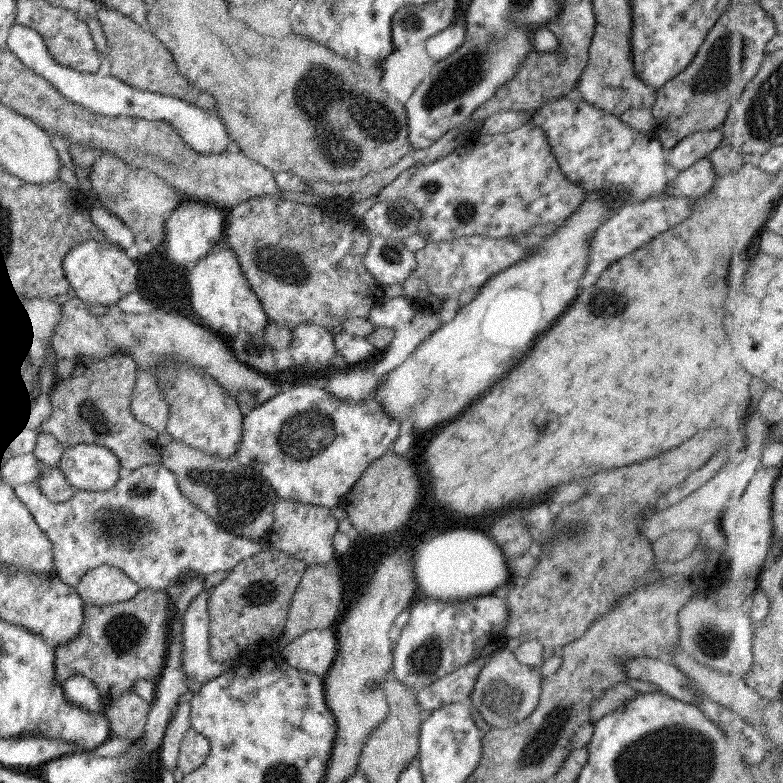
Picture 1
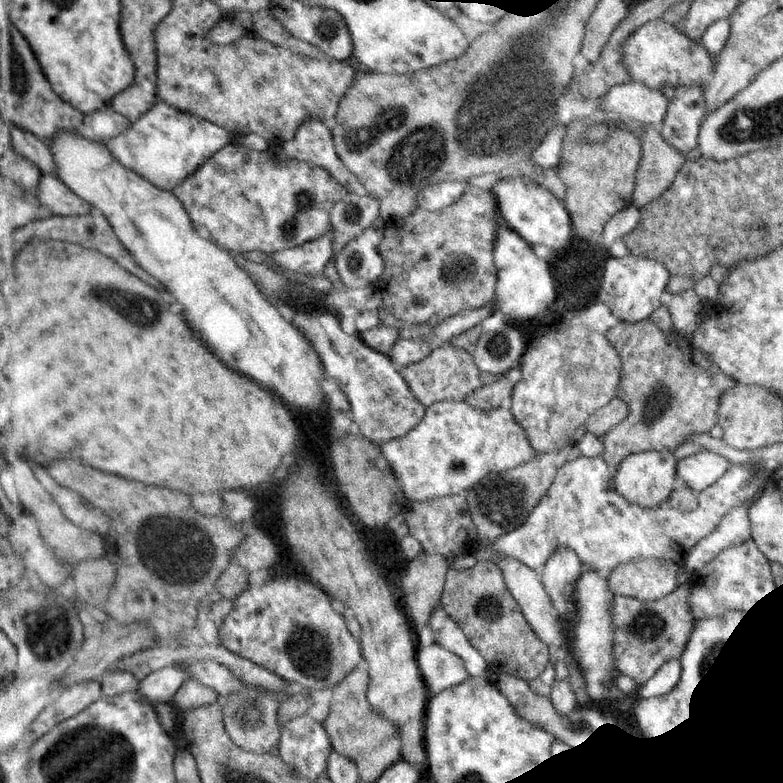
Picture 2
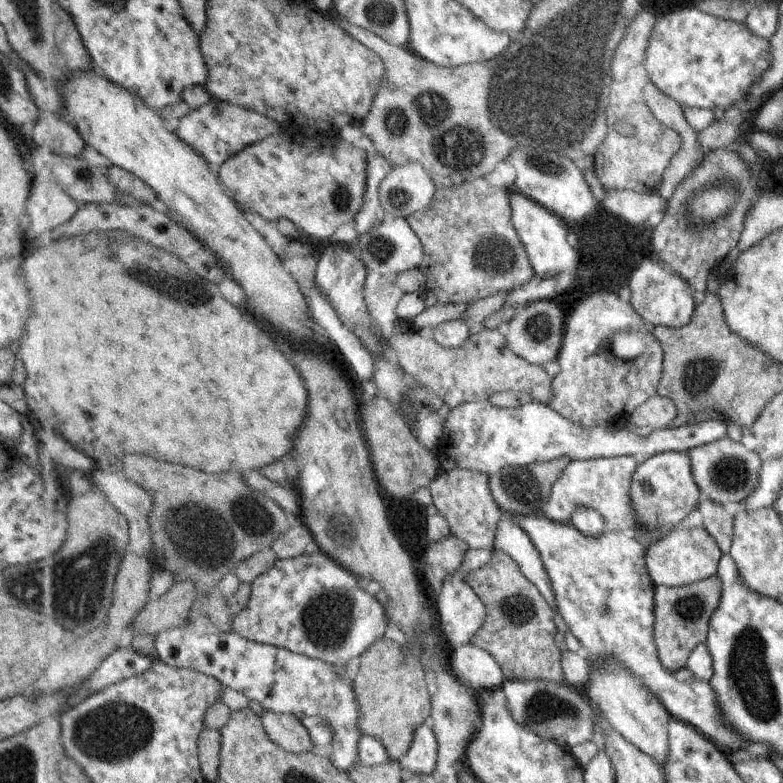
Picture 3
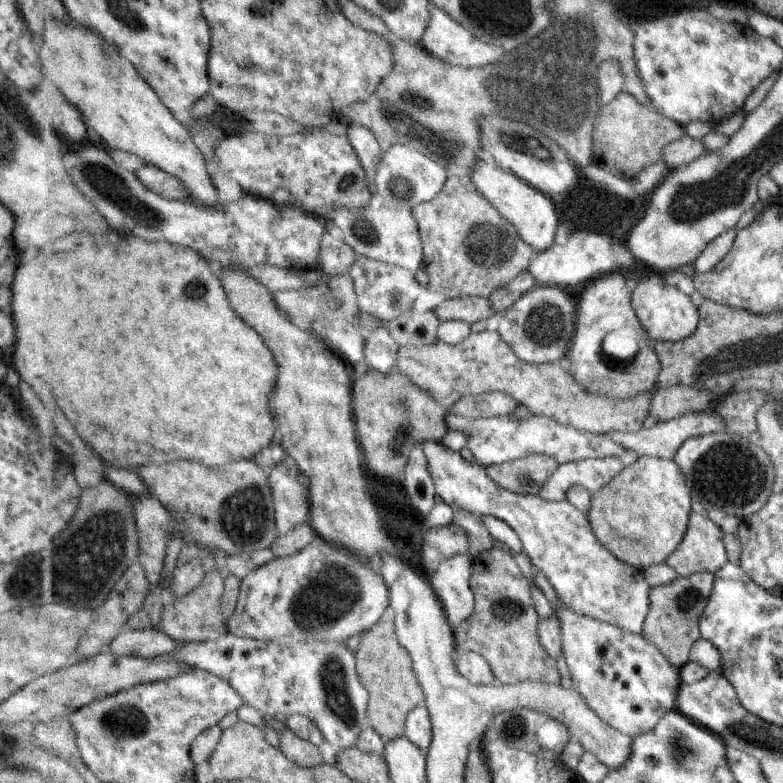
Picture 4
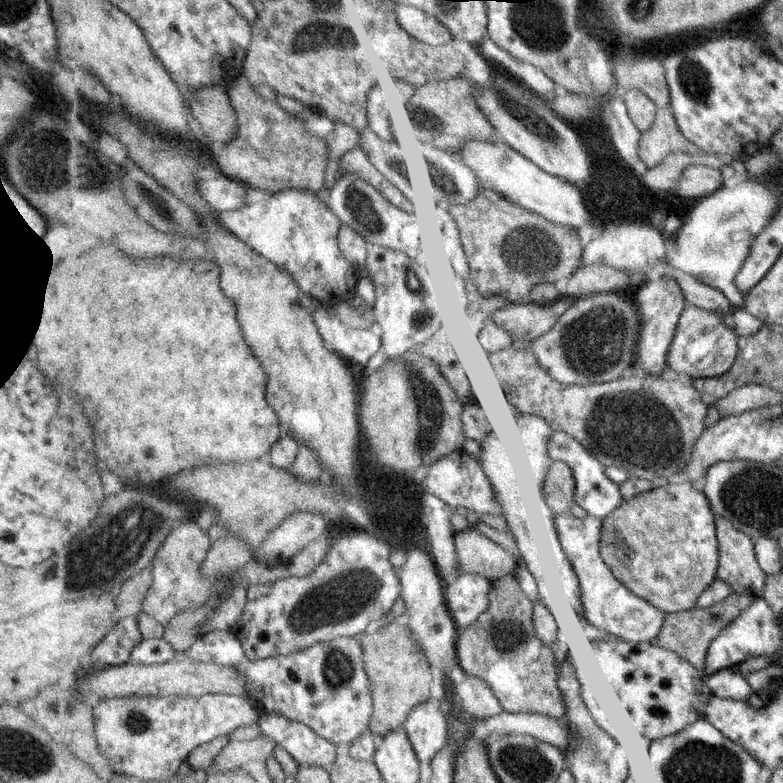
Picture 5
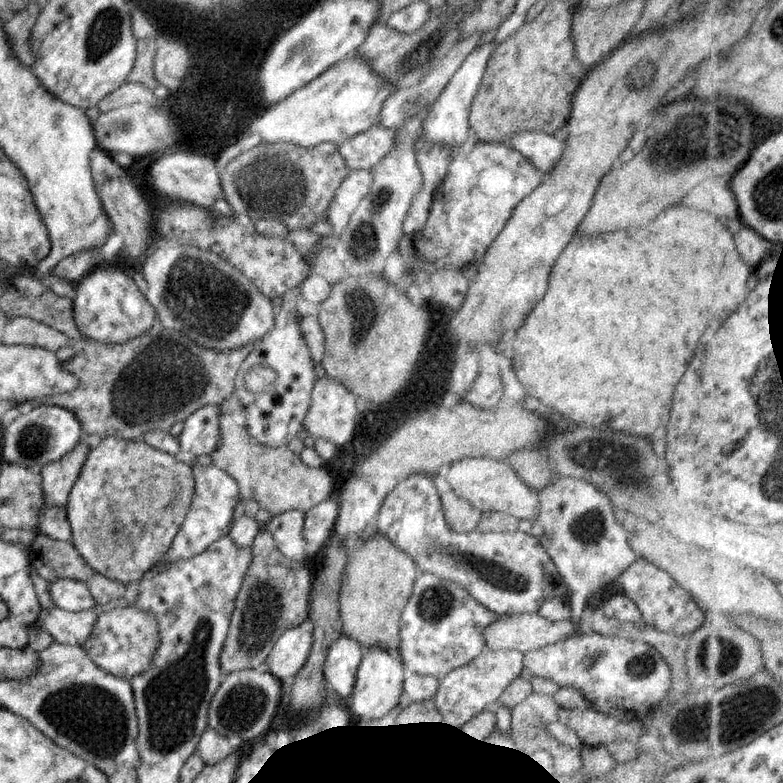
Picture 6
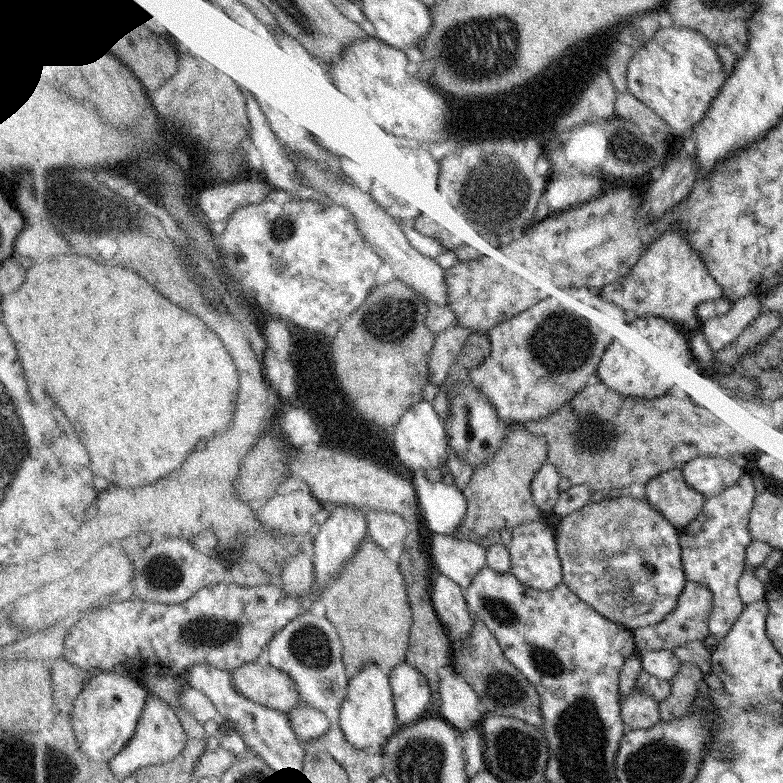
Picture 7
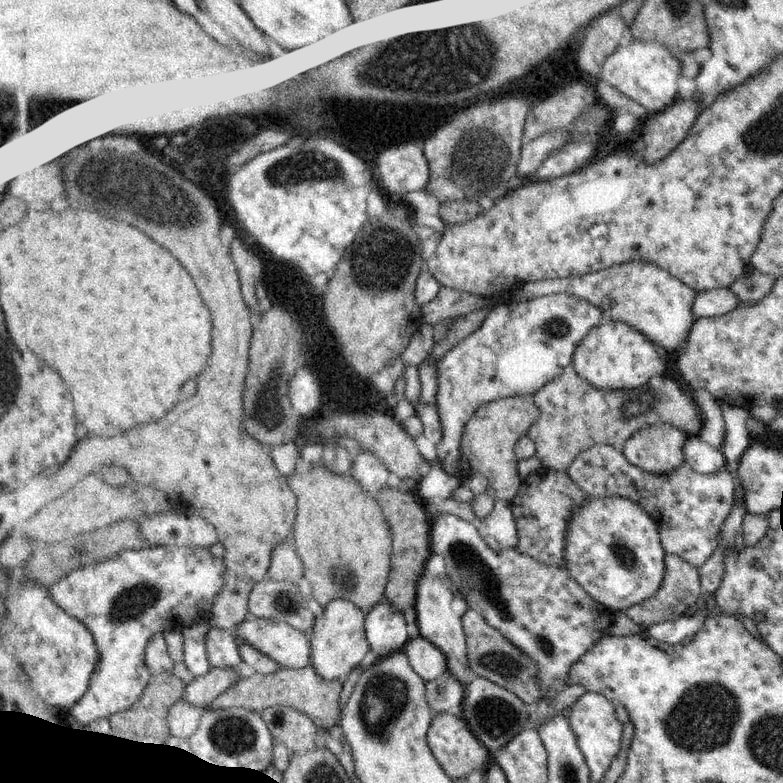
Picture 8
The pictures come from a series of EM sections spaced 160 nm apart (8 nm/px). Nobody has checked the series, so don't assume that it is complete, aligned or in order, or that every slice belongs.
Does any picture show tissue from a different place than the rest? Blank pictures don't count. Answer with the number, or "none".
none

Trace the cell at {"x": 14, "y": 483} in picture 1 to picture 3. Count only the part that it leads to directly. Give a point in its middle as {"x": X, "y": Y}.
{"x": 726, "y": 472}

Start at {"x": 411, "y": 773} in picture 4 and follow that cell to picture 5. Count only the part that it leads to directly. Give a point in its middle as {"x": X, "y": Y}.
{"x": 395, "y": 756}

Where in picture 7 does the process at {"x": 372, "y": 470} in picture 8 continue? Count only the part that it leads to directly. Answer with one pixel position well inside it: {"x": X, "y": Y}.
{"x": 386, "y": 528}

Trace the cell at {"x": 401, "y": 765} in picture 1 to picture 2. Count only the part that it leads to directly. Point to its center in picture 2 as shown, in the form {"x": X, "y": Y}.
{"x": 374, "y": 742}

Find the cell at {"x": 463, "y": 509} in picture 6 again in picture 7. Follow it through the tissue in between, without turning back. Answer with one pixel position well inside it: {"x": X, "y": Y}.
{"x": 299, "y": 576}

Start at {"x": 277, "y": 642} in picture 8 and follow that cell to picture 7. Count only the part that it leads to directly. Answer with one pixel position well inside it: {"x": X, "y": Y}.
{"x": 265, "y": 684}

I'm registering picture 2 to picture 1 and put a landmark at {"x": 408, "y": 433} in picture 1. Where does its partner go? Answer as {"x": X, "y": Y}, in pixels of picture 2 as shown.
{"x": 340, "y": 444}

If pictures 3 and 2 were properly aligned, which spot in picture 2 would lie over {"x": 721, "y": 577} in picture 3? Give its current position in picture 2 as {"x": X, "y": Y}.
{"x": 691, "y": 579}

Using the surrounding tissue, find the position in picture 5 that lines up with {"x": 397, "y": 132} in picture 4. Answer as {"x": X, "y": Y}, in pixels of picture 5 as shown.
{"x": 443, "y": 144}

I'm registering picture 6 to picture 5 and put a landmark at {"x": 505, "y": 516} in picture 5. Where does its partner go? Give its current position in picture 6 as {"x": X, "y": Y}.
{"x": 272, "y": 461}

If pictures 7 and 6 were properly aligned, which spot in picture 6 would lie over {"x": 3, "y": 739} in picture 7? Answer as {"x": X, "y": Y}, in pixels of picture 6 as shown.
{"x": 750, "y": 692}

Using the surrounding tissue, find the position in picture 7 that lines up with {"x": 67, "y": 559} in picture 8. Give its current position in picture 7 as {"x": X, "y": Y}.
{"x": 91, "y": 614}

